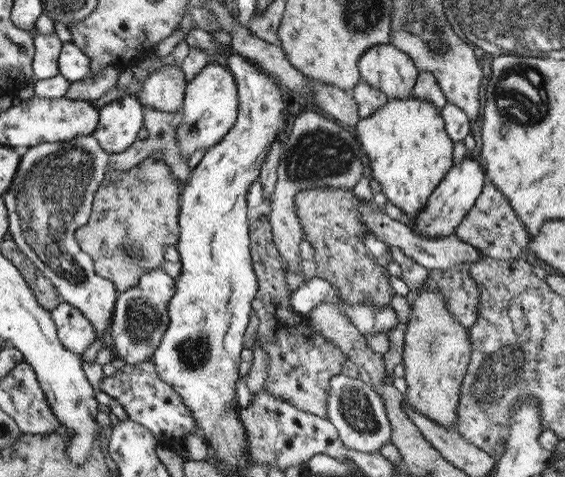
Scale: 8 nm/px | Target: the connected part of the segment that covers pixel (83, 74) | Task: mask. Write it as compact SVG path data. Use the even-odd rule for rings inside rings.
M64 42L58 58L58 72L70 82L84 80L91 74L91 58L74 42Z

